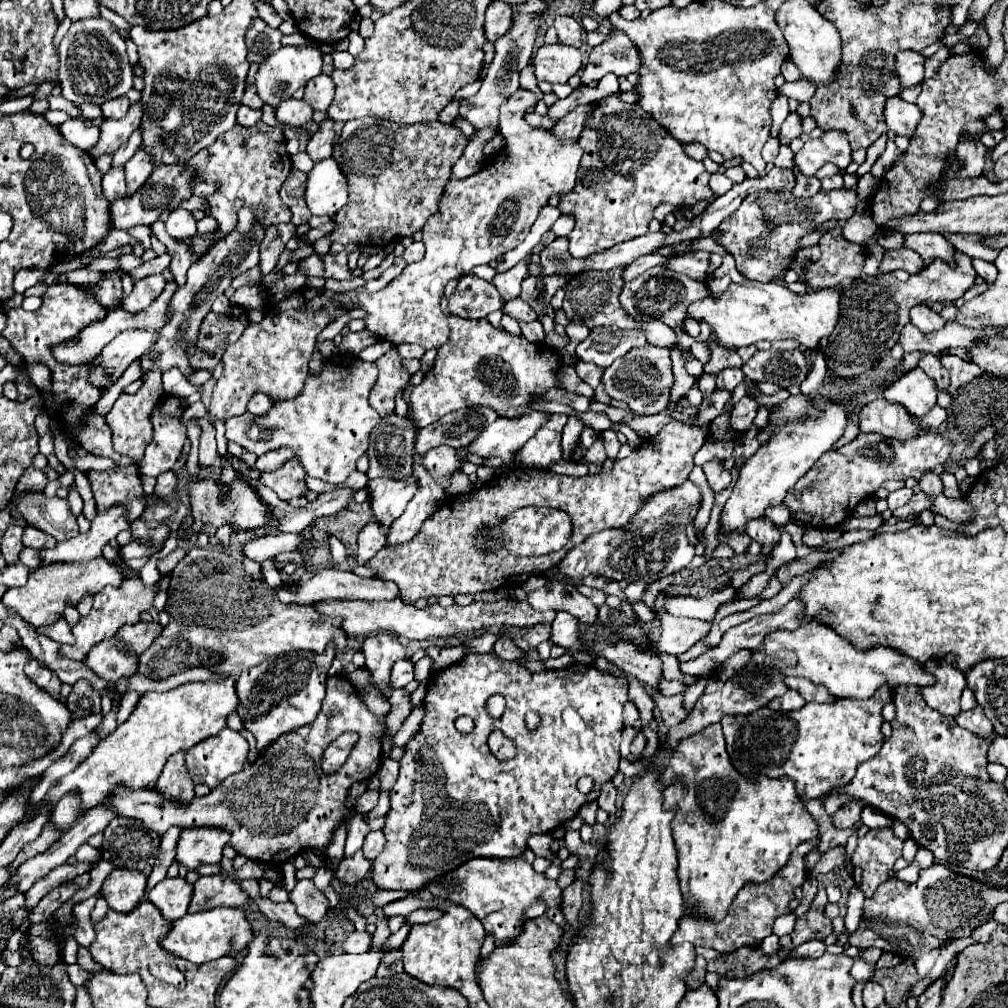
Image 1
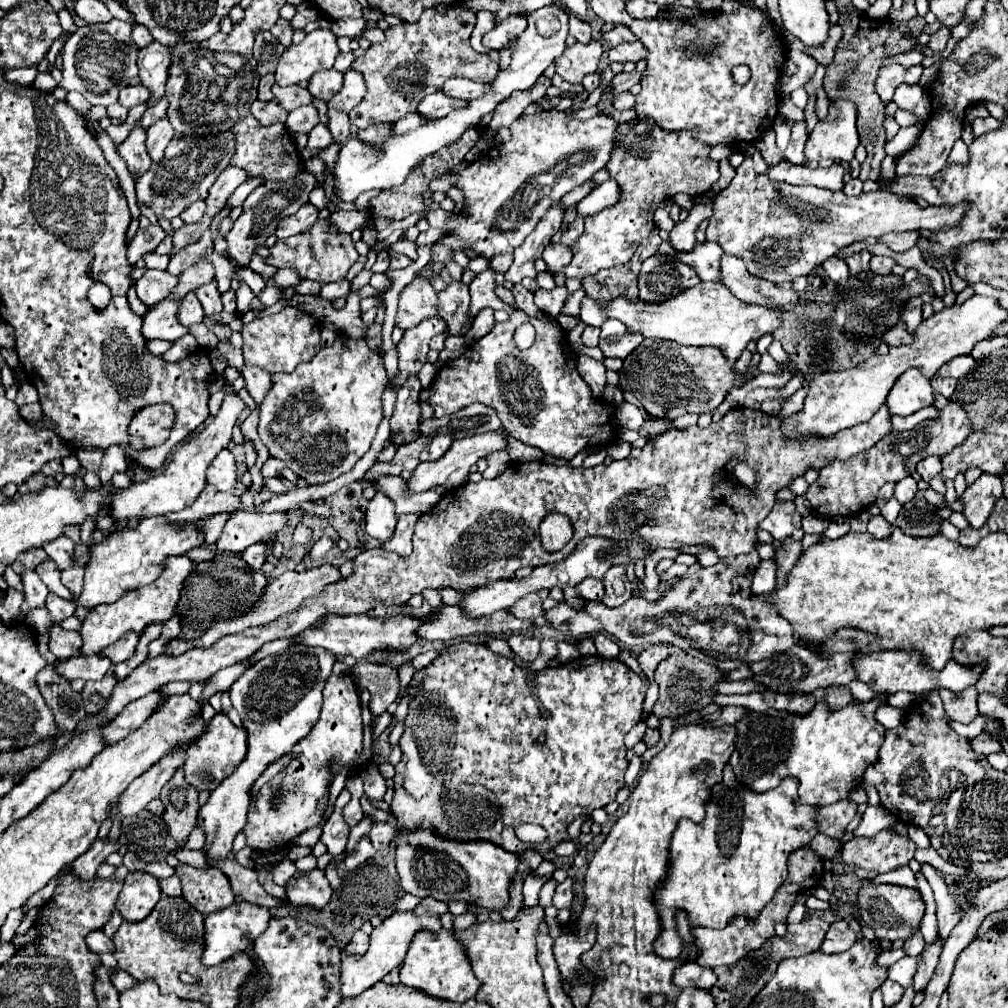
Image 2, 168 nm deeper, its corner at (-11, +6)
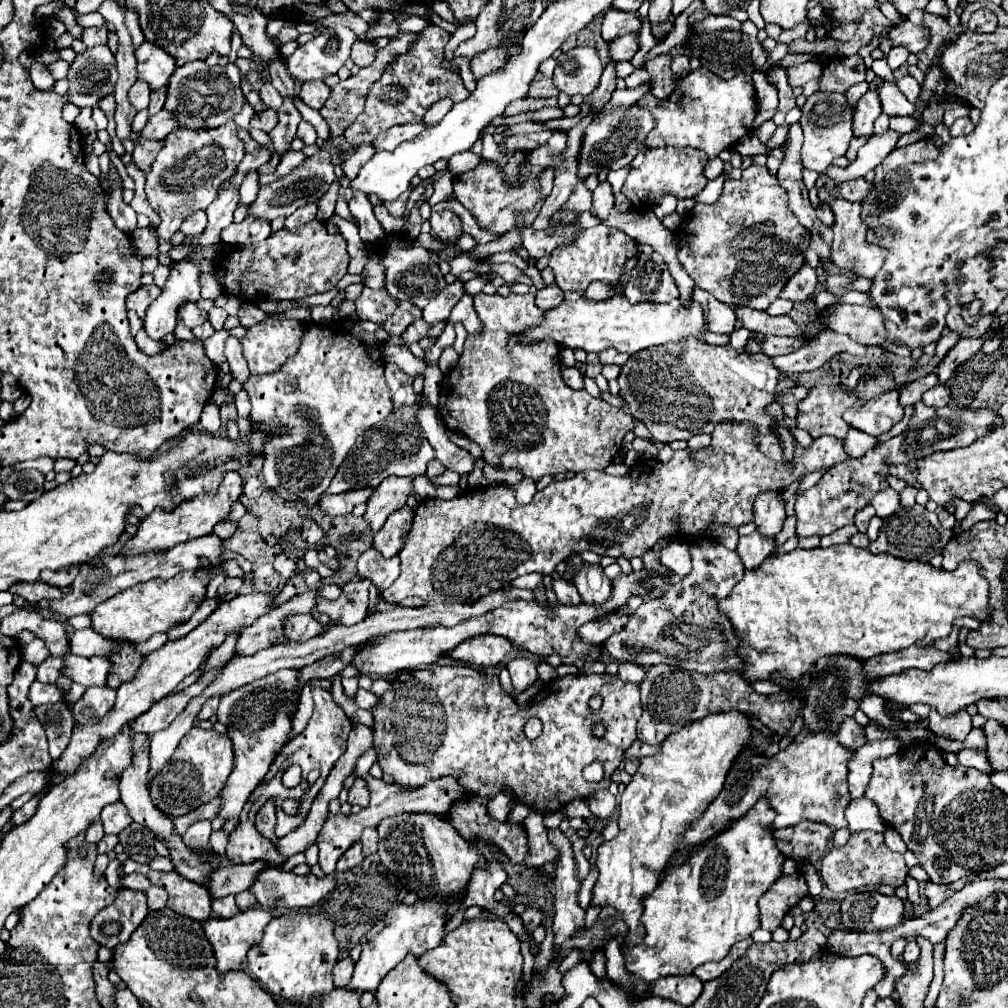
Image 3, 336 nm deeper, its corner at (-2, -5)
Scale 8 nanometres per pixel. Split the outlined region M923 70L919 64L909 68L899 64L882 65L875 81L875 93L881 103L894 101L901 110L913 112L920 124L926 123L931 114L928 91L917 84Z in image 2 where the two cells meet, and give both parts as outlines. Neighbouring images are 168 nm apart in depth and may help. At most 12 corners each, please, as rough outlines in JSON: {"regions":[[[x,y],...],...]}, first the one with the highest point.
{"regions":[[[882,65],[875,93],[884,105],[900,84],[917,84],[924,68]],[[900,84],[894,102],[910,110],[920,124],[931,114],[928,91],[919,84]]]}

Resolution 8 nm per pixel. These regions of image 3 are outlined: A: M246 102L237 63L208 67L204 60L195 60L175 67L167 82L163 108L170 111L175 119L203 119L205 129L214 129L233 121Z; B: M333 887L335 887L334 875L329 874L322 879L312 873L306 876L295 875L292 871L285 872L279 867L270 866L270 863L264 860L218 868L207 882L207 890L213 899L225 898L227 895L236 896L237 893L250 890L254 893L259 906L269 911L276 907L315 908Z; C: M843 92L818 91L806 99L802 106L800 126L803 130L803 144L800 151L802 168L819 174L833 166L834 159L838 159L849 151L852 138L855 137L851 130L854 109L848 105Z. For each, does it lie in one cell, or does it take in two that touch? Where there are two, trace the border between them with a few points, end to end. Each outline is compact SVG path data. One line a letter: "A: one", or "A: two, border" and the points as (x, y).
A: one
B: two, border (271, 867), (266, 868), (253, 881), (249, 889)
C: one

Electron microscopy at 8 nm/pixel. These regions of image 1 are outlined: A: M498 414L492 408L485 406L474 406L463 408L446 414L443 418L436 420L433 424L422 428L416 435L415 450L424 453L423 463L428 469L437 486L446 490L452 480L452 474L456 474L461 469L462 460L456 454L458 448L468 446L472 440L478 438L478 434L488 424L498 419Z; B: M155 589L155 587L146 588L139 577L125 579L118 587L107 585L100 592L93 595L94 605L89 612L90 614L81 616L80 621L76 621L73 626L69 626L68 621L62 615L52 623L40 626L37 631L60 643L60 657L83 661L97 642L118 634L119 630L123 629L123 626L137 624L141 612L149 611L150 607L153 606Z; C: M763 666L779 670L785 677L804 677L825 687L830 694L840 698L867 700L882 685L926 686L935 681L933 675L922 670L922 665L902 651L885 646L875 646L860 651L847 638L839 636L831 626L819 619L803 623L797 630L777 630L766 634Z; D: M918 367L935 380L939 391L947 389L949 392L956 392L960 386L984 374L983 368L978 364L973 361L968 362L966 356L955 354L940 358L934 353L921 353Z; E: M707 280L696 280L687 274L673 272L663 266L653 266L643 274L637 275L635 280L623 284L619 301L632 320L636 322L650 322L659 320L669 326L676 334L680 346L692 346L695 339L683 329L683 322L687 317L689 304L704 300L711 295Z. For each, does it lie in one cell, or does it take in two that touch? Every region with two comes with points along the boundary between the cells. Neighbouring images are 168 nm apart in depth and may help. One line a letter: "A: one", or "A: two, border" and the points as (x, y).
A: two, border (455, 448), (443, 444), (431, 447), (424, 453)
B: two, border (71, 626), (70, 631), (74, 639), (73, 642), (61, 645)
C: one
D: two, border (941, 358), (940, 361), (947, 370), (950, 379), (947, 388)
E: one

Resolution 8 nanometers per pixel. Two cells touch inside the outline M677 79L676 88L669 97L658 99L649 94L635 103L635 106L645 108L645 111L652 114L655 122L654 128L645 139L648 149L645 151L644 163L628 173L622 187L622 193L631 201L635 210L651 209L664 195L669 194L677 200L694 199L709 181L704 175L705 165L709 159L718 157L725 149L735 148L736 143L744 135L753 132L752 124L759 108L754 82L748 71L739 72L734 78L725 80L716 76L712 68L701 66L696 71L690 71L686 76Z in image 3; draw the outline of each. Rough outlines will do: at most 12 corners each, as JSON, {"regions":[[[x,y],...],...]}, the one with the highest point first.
{"regions":[[[701,66],[669,97],[653,115],[648,148],[714,159],[753,132],[748,71],[725,80]],[[648,148],[622,193],[635,210],[694,199],[709,181],[698,149]]]}

